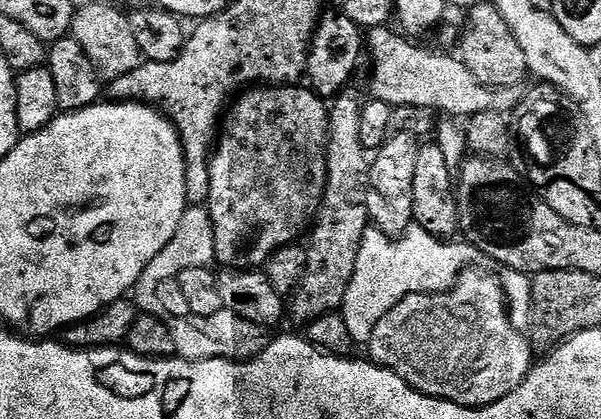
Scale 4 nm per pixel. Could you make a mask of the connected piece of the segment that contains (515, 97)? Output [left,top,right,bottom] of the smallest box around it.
[366,27,526,119]

